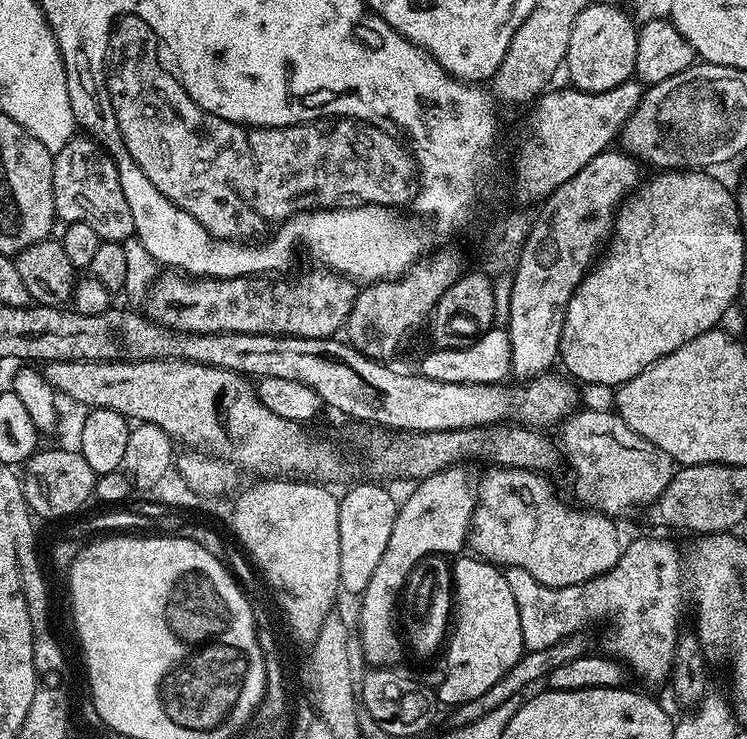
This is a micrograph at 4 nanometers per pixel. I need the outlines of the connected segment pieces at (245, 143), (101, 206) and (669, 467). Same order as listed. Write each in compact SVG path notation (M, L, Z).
M126 19L120 27L112 32L108 93L110 94L110 102L114 106L114 114L118 118L120 140L126 142L126 150L130 150L130 158L134 158L134 162L138 162L142 174L146 174L146 178L150 178L150 182L154 182L154 186L158 186L160 193L170 202L174 202L174 206L186 210L186 214L190 214L190 218L198 221L211 236L233 242L248 242L253 238L263 237L265 235L263 232L267 228L273 227L272 229L275 229L284 221L289 220L291 216L295 216L297 212L334 208L343 205L345 202L355 201L352 200L355 196L357 196L357 201L360 204L380 204L383 208L396 208L397 206L408 206L413 203L418 192L418 187L416 188L416 180L418 181L416 162L412 159L412 154L407 147L390 133L384 132L378 126L368 124L365 120L351 118L305 120L303 124L291 124L285 128L250 128L243 124L235 124L226 118L218 118L214 114L202 110L202 106L198 106L198 102L194 102L194 98L190 98L190 94L186 94L179 75L173 69L171 72L160 61L160 52L162 56L162 45L156 34L145 28L140 20Z
M84 134L73 135L72 140L62 146L62 150L54 153L52 169L57 221L65 225L82 222L92 227L104 242L133 239L136 231L134 214L130 214L130 202L126 202L118 166L101 144Z
M577 410L559 425L558 448L572 467L576 488L587 507L606 516L621 518L635 508L647 509L672 480L674 462L654 442L642 438L615 411Z

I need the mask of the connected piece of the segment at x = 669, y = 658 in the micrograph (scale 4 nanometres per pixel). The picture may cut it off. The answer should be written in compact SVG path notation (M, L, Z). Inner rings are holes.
M636 540L632 545L625 547L621 551L618 562L608 572L602 573L600 576L594 577L593 580L587 580L585 584L575 584L574 586L566 586L565 588L551 588L542 582L535 580L530 574L530 570L522 570L521 568L504 568L503 573L506 582L510 582L510 594L514 594L514 602L518 602L518 622L522 622L522 638L527 651L537 652L546 646L554 646L554 642L562 642L568 636L575 636L585 631L591 620L608 620L611 616L616 616L616 633L608 640L607 651L615 654L629 669L632 668L638 675L644 676L644 680L648 684L660 684L663 680L667 681L672 675L672 662L676 658L676 640L682 631L680 625L680 615L684 612L684 556L671 544L668 540Z

